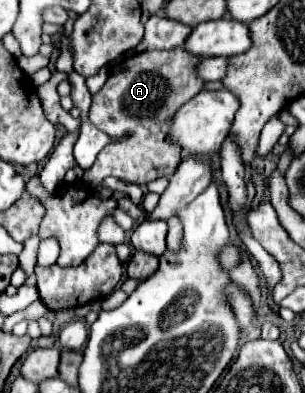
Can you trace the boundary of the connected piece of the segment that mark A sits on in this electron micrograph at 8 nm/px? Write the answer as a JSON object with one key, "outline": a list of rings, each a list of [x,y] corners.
{"outline":[[[176,47],[170,51],[156,49],[156,51],[136,53],[136,55],[118,59],[112,65],[104,87],[94,95],[92,107],[88,111],[90,123],[100,131],[104,131],[112,141],[98,153],[94,165],[84,173],[82,179],[86,183],[90,183],[92,187],[98,187],[104,177],[112,175],[124,183],[148,185],[150,181],[158,177],[170,177],[176,171],[176,167],[182,161],[182,147],[176,145],[174,139],[170,137],[170,125],[176,111],[204,87],[204,81],[196,73],[198,63],[200,63],[200,57],[188,53],[184,47]]]}

